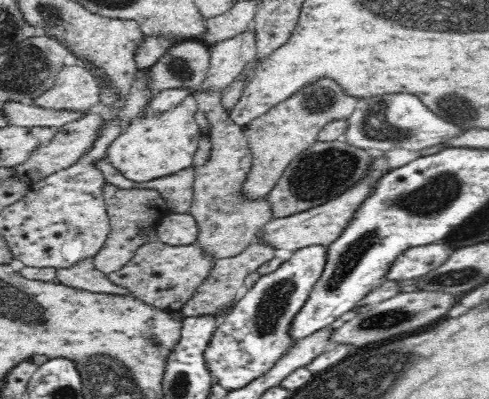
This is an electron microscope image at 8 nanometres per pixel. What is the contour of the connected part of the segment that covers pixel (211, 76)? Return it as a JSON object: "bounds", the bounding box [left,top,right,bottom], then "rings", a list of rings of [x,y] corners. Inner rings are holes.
{"bounds":[193,27,256,93],"rings":[[[252,27],[231,39],[210,46],[212,58],[206,78],[193,90],[196,93],[222,92],[241,76],[241,72],[256,60],[256,37]]]}

